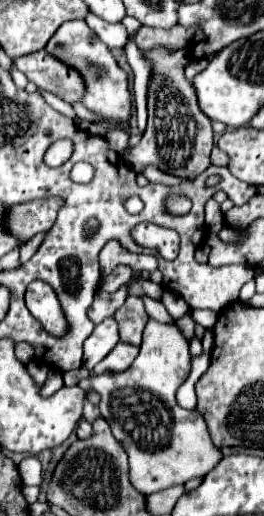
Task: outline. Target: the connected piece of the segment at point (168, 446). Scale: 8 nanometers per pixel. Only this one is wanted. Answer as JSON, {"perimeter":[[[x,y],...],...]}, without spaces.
{"perimeter":[[[154,319],[148,321],[146,329],[144,329],[144,339],[142,339],[142,345],[140,345],[140,353],[138,357],[134,359],[134,363],[122,371],[122,373],[116,373],[116,375],[92,375],[92,377],[86,377],[90,379],[90,389],[96,389],[100,393],[100,415],[110,423],[112,427],[112,435],[122,443],[126,455],[128,455],[128,465],[130,465],[130,483],[144,495],[150,495],[150,493],[156,493],[156,491],[162,491],[166,487],[172,487],[172,485],[180,485],[180,483],[186,483],[194,477],[204,477],[208,475],[208,471],[212,471],[212,467],[216,467],[216,463],[222,459],[222,453],[218,447],[214,447],[210,435],[208,435],[208,429],[206,429],[206,423],[202,419],[202,415],[198,411],[186,411],[182,409],[178,403],[176,403],[176,391],[178,387],[184,383],[184,379],[188,377],[190,373],[190,351],[188,351],[188,341],[184,339],[184,335],[180,333],[180,329],[174,325],[162,325],[162,323],[156,323]]]}

